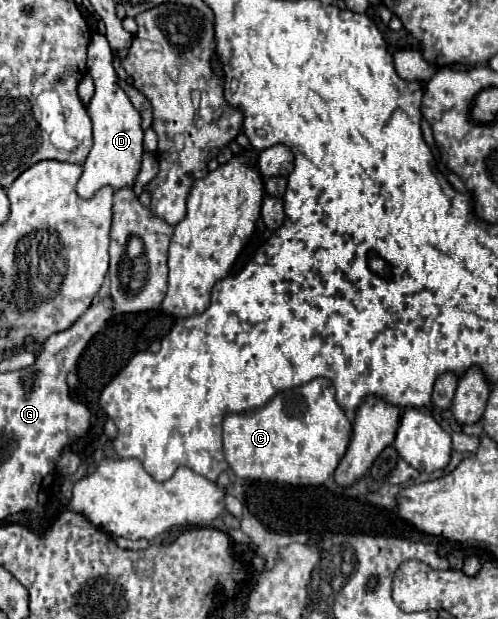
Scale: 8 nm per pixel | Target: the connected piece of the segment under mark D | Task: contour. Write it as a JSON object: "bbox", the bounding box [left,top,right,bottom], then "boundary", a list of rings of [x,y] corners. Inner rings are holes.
{"bbox":[78,33,142,199],"boundary":[[[92,33],[92,41],[88,45],[88,75],[94,79],[94,97],[88,103],[88,115],[94,125],[94,145],[84,163],[84,173],[78,179],[78,195],[90,199],[102,185],[110,185],[114,189],[132,187],[142,161],[142,129],[140,129],[140,113],[132,107],[130,97],[120,87],[120,79],[114,71],[114,55],[108,45],[106,35]]]}

